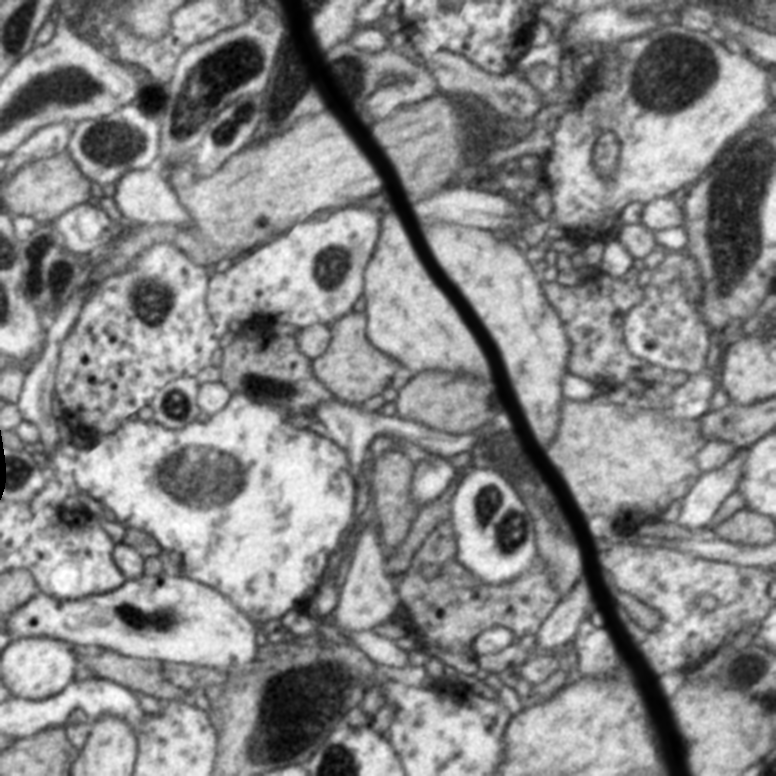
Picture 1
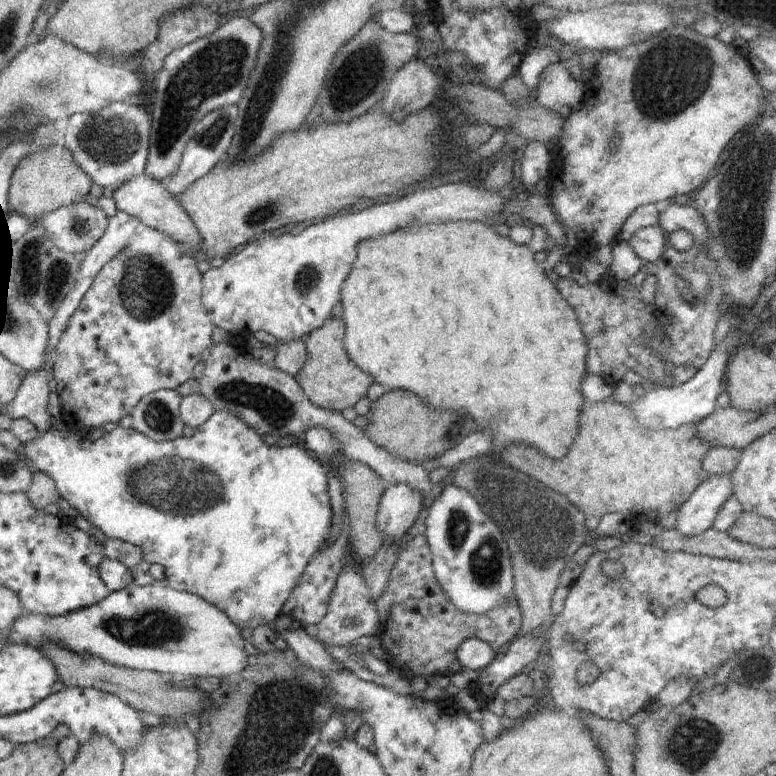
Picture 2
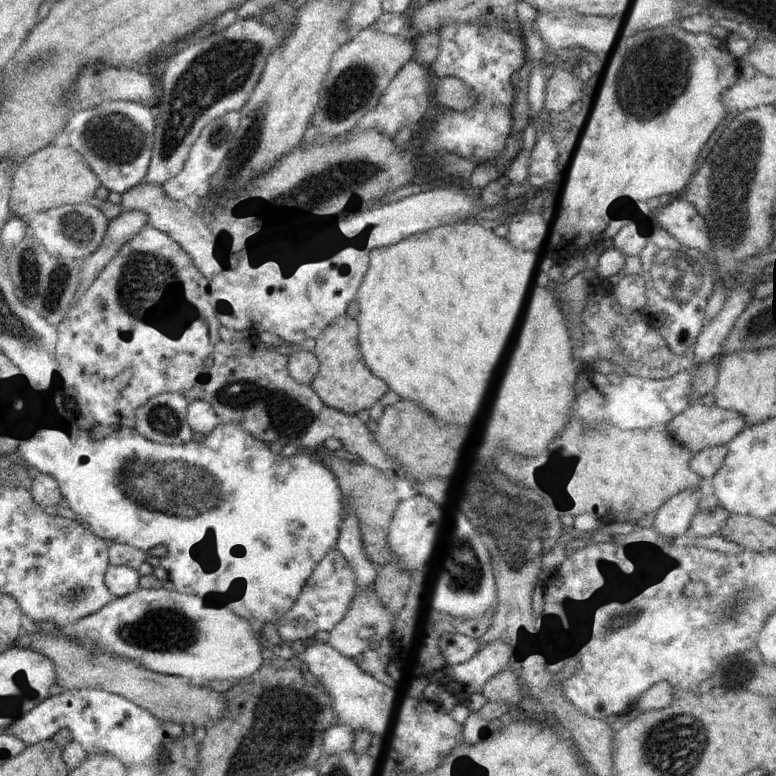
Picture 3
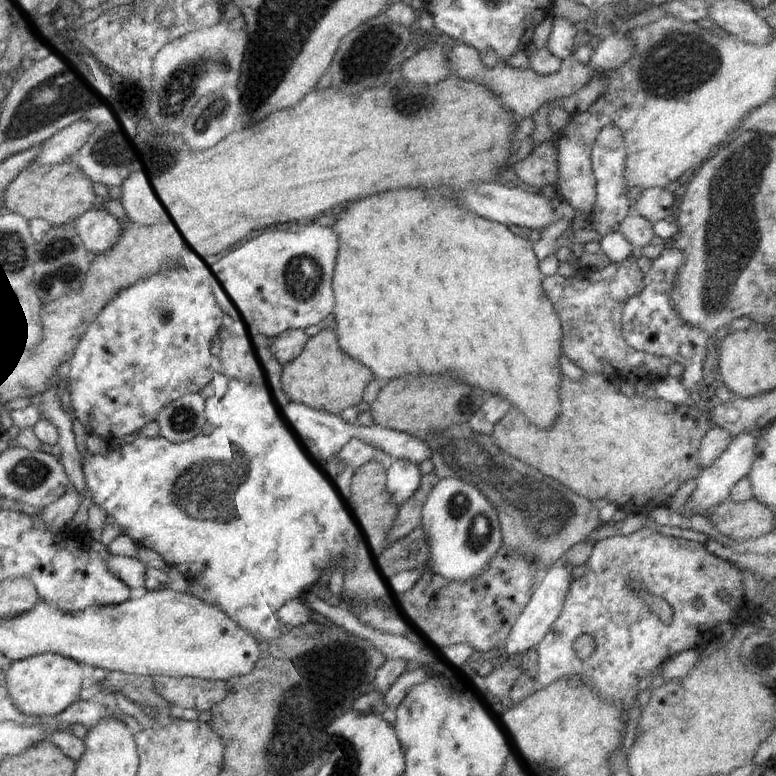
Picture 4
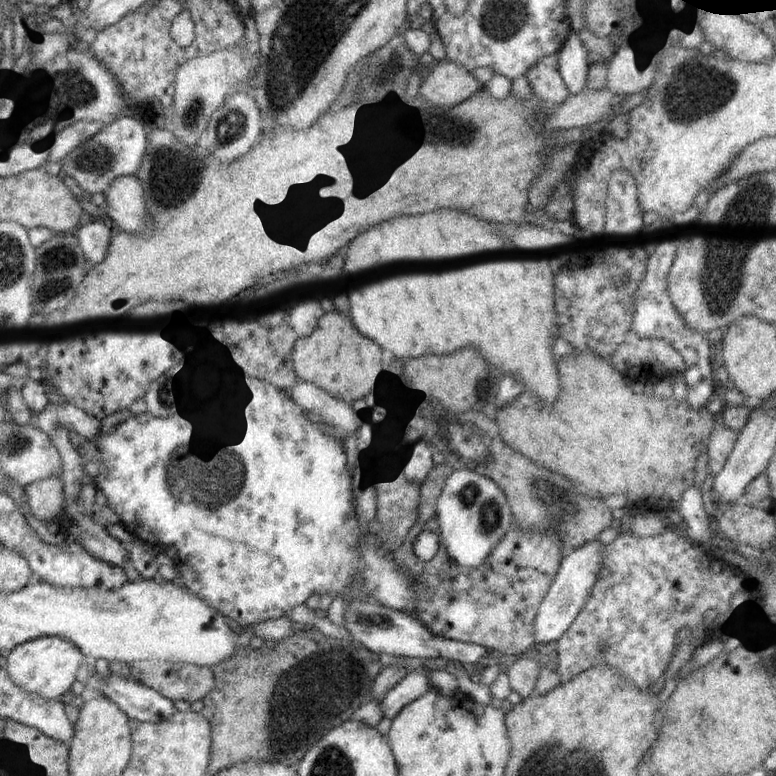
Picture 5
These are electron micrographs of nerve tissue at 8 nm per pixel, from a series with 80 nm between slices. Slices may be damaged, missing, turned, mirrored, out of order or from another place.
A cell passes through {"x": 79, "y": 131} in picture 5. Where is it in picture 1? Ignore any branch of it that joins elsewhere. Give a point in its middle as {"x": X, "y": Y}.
{"x": 52, "y": 140}

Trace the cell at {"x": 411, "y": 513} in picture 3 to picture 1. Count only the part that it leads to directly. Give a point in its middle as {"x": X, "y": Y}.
{"x": 433, "y": 474}

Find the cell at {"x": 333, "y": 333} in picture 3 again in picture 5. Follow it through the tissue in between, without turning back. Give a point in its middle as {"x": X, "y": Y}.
{"x": 338, "y": 359}

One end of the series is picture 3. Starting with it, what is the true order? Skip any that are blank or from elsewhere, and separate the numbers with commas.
3, 2, 1, 4, 5

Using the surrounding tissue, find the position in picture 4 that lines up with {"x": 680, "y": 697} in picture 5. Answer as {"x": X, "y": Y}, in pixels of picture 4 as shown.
{"x": 666, "y": 694}

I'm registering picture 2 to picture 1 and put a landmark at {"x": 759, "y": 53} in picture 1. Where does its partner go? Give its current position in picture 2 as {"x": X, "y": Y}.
{"x": 762, "y": 55}

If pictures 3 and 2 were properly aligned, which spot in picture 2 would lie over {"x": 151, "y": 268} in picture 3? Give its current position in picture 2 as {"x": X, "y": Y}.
{"x": 144, "y": 266}

